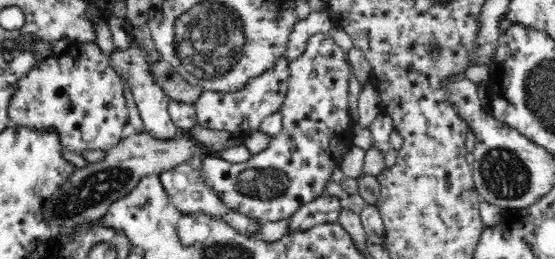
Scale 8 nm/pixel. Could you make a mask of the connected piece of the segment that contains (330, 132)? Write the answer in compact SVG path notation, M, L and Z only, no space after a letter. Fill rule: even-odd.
M327 31L312 35L306 41L302 54L291 61L288 90L280 108L283 128L273 136L269 148L241 163L231 163L221 157L203 158L199 168L201 181L219 195L227 209L259 221L259 224L277 222L290 218L301 206L327 194L325 182L331 180L331 170L339 168L343 154L353 146L355 121L350 118L347 101L352 70L347 57L348 54L331 42Z

